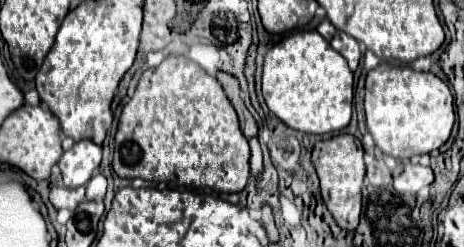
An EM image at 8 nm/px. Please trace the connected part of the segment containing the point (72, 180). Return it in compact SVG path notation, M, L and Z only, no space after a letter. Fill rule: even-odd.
M79 141L59 159L59 169L63 175L65 187L81 187L93 177L95 169L101 163L101 147L91 141Z

